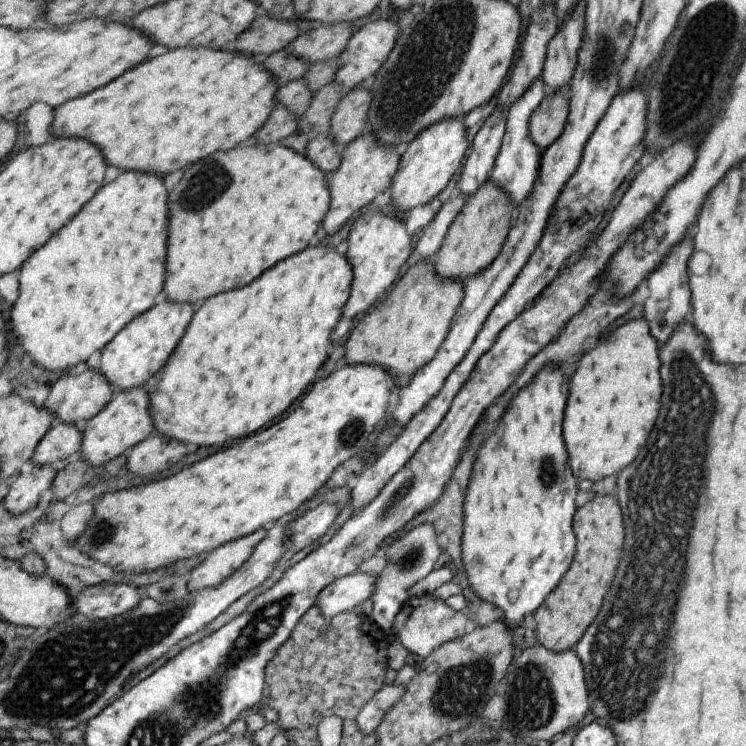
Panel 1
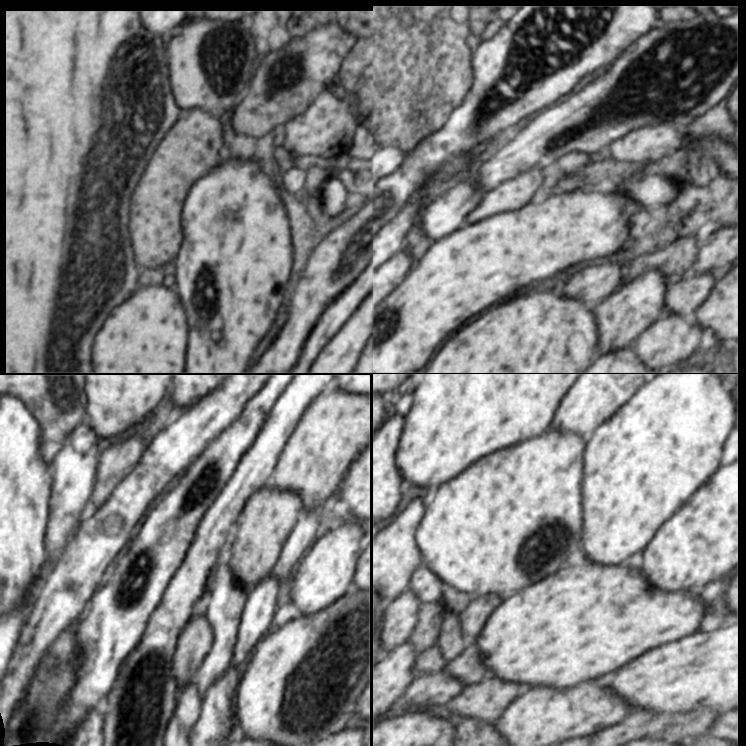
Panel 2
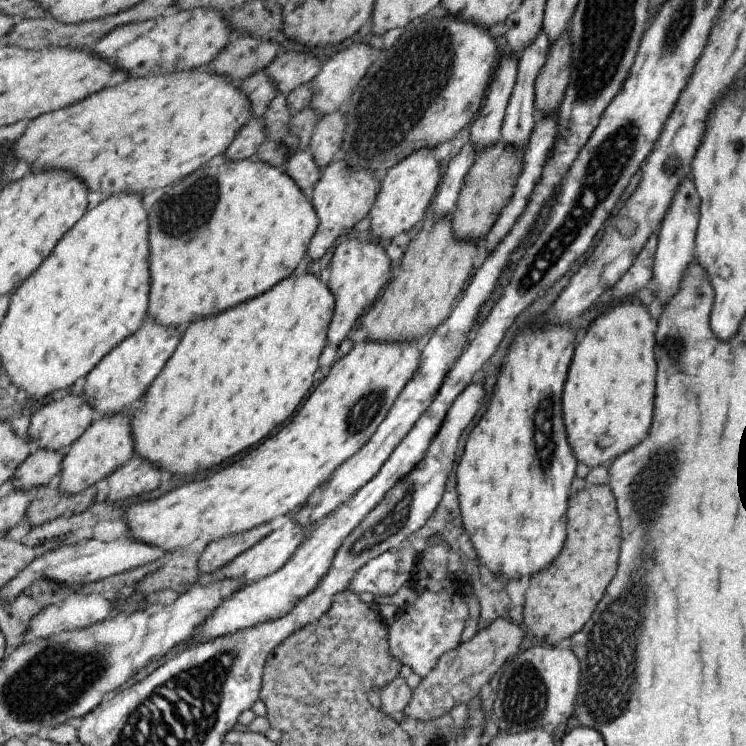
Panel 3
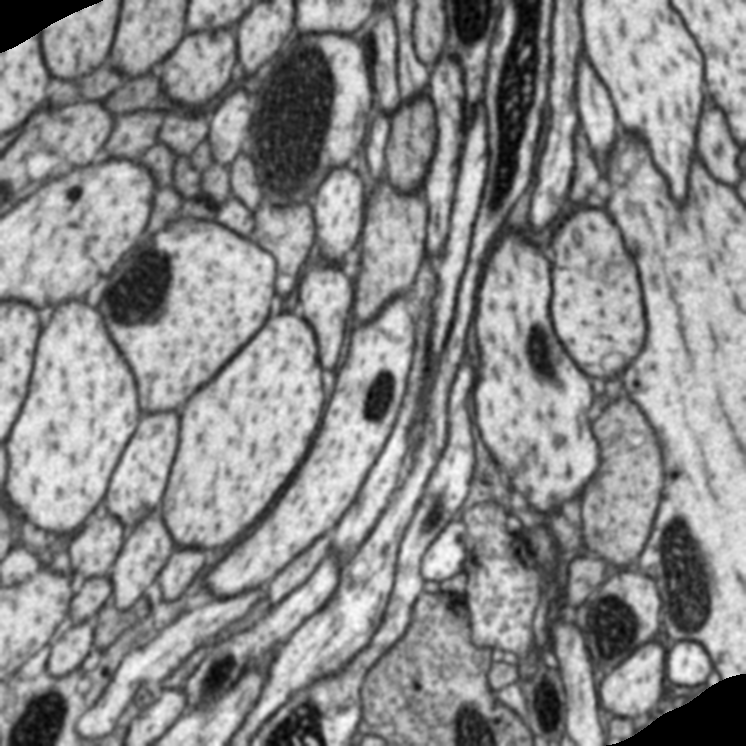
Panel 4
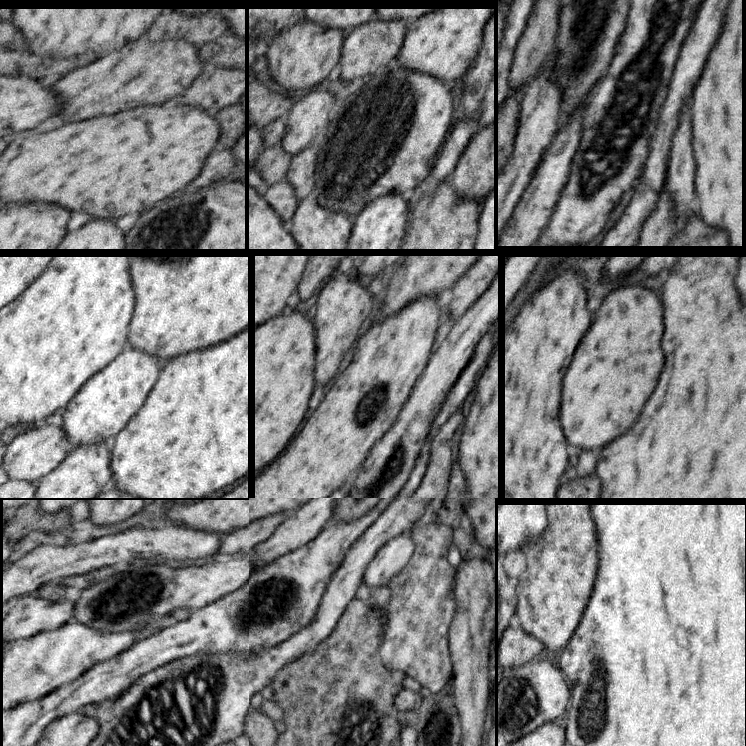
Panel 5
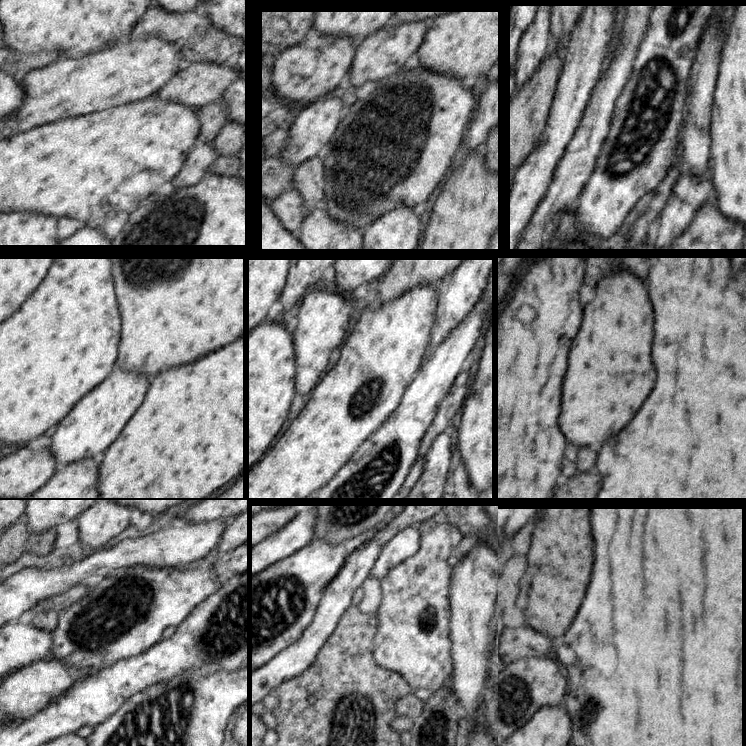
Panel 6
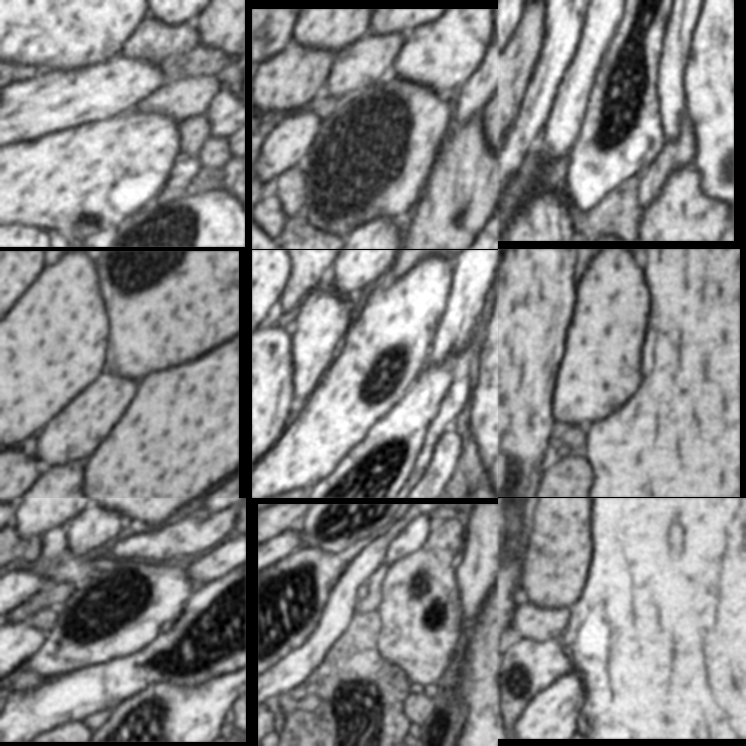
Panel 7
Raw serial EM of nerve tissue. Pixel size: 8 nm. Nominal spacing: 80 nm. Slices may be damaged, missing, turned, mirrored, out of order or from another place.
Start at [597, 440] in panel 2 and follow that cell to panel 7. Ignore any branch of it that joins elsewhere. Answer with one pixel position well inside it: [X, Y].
[57, 344]

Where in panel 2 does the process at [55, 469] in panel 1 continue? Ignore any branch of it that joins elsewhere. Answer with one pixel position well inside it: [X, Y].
[722, 245]

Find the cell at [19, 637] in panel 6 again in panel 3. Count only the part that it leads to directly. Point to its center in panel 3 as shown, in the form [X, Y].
[80, 612]

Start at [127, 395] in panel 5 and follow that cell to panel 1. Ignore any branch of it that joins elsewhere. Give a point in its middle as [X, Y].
[140, 351]

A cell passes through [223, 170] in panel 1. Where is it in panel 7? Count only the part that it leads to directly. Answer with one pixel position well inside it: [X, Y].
[181, 280]

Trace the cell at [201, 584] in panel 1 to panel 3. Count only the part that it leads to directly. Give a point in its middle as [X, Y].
[216, 555]

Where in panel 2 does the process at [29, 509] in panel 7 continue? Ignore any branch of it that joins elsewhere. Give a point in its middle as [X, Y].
[620, 317]

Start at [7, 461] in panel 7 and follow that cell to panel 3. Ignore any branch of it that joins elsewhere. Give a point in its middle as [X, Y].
[59, 426]

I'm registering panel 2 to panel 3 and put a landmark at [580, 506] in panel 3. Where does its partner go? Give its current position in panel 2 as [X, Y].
[171, 252]

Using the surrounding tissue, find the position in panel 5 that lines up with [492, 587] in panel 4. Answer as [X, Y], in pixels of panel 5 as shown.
[421, 615]

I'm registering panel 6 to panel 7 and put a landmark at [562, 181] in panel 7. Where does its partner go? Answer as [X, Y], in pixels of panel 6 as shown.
[586, 194]

